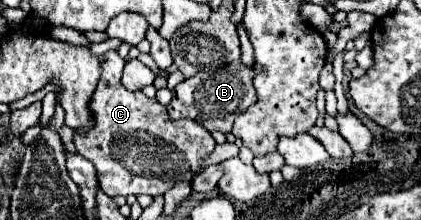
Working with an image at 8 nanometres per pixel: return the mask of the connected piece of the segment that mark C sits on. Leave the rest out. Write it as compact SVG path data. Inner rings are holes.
M109 50L101 58L101 82L93 92L89 110L93 114L93 126L89 132L73 132L75 150L83 158L95 164L97 180L107 196L127 194L165 194L179 180L191 180L201 168L199 148L203 146L203 160L213 152L213 136L191 120L173 122L167 114L167 106L155 98L147 98L143 92L131 92L121 84L121 72L125 60Z

